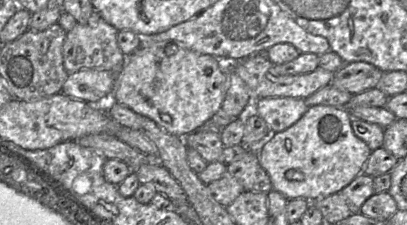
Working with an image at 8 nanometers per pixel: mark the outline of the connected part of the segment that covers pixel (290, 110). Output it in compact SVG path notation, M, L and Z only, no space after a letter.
M293 97L261 98L252 103L253 112L266 122L272 133L288 129L308 110L304 100Z

